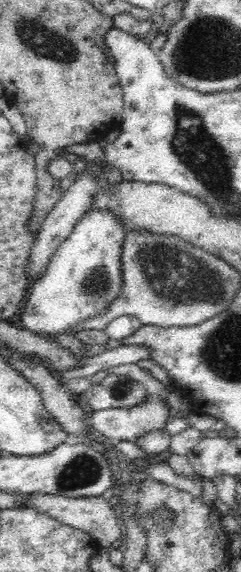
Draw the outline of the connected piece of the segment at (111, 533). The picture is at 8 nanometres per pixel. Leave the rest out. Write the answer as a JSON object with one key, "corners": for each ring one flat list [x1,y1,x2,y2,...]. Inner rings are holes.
{"corners":[[33,493,29,495,27,502,21,505,22,508,33,509,38,513,45,513,52,519,89,533,102,546,112,547,119,544,124,539,124,524,122,520,116,518,115,507,111,506,110,501,98,497,79,497,71,498,61,495,44,495]]}

